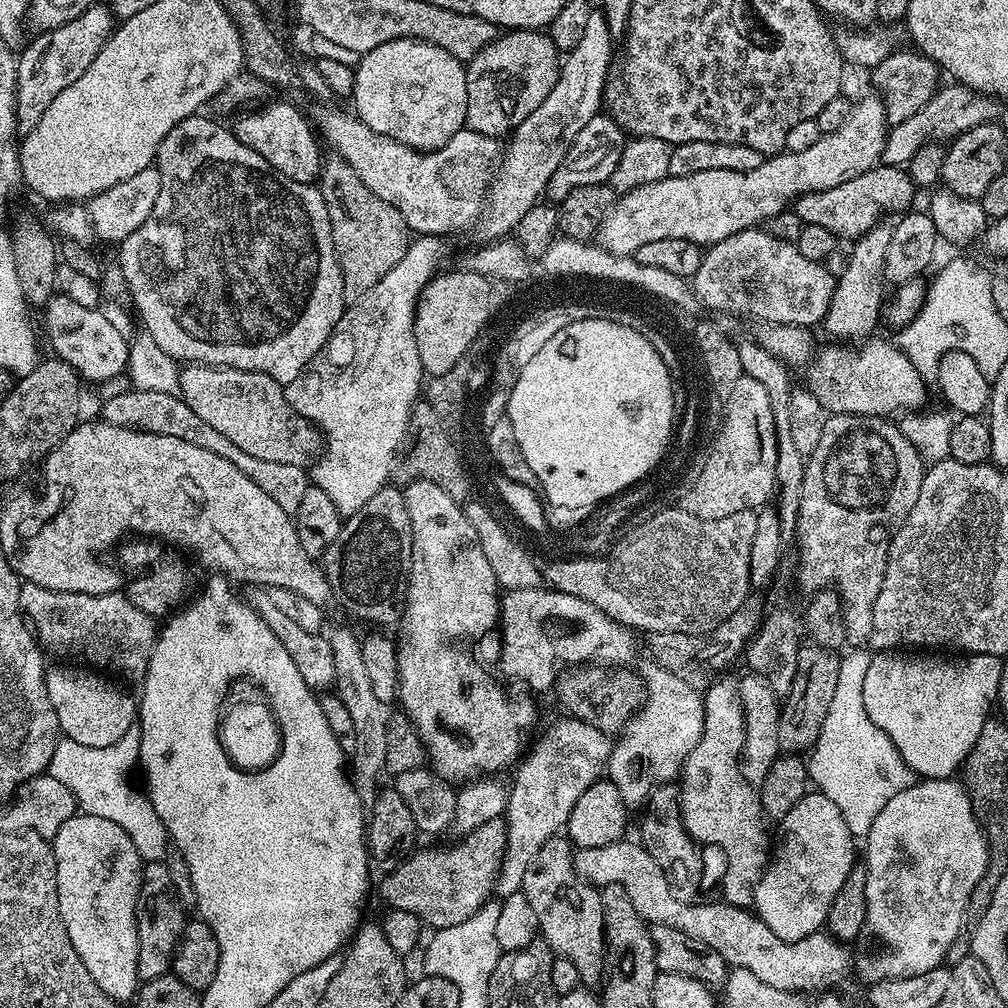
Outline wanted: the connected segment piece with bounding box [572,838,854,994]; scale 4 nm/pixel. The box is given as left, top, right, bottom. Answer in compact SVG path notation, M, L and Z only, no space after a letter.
M635 839L610 842L610 846L576 848L572 861L582 879L597 886L622 886L640 917L649 925L674 926L674 930L682 930L682 934L690 934L690 938L698 938L698 942L706 942L710 950L718 950L718 954L722 954L729 966L750 970L750 974L762 978L766 986L774 986L783 992L816 994L833 989L848 971L853 971L854 956L848 953L849 945L829 936L827 931L815 932L798 942L786 942L778 938L778 934L774 934L774 930L770 930L770 926L766 926L755 911L724 902L700 904L681 900L668 885L662 866L658 866L658 862L654 862L654 858L650 858L648 851Z

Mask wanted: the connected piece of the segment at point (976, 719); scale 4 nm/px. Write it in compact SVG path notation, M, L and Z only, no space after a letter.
M880 650L872 656L870 666L866 666L866 679L862 682L862 704L866 706L866 714L870 722L874 722L894 742L894 746L900 752L900 758L907 764L917 777L930 780L946 780L957 775L958 769L967 760L974 742L978 742L978 734L982 734L982 726L993 715L992 704L997 703L1000 695L1000 679L1002 678L1002 666L1005 661L999 656L990 654L936 654L931 656L928 650Z

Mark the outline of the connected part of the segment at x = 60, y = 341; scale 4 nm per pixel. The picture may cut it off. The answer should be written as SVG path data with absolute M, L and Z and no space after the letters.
M53 295L43 305L44 332L52 343L52 348L59 359L66 361L81 376L83 381L93 380L100 384L103 380L112 380L115 376L123 377L128 366L129 341L103 316L100 308L78 306L74 298Z

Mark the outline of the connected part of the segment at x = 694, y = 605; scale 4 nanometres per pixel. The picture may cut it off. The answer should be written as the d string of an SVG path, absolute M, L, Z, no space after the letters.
M742 510L738 514L730 514L730 518L717 520L693 520L671 512L652 520L624 540L611 559L588 564L556 564L548 571L548 576L553 580L556 591L574 594L598 606L598 610L626 628L641 628L644 634L681 632L703 636L730 619L749 599L750 546L754 543L755 525L756 512L753 510Z

